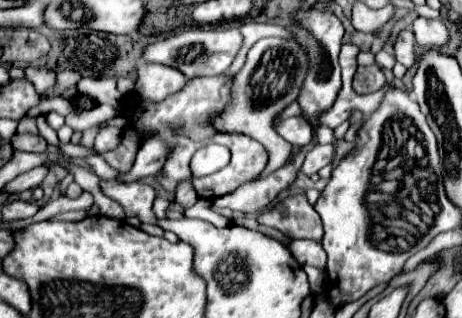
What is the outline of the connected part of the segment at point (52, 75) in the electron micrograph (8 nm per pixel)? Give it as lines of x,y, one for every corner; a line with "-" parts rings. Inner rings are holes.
26,67
24,75
34,83
36,91
40,95
44,95
48,89
56,87
56,71
48,69
48,67

